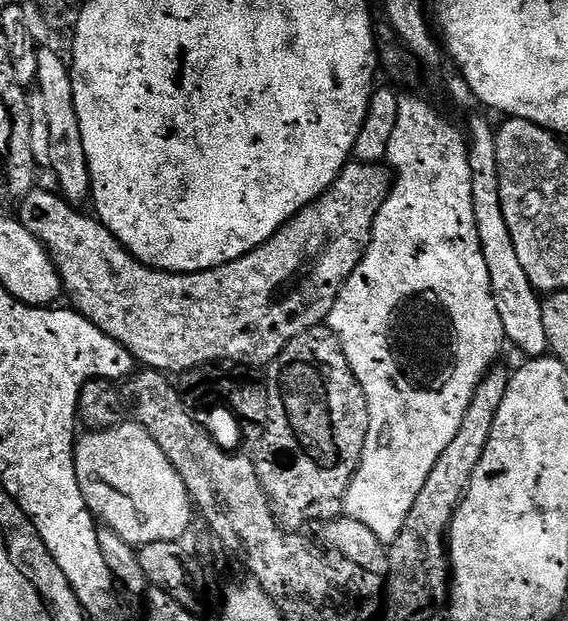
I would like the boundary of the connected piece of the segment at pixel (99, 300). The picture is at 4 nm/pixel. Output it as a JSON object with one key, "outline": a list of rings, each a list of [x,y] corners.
{"outline":[[[351,160],[346,163],[346,167],[340,172],[338,179],[311,206],[306,206],[294,218],[289,218],[264,244],[260,244],[255,250],[248,252],[243,258],[238,258],[234,262],[229,262],[223,266],[213,266],[211,270],[196,272],[195,274],[167,274],[165,270],[154,270],[151,266],[144,265],[143,262],[139,262],[137,258],[132,257],[123,248],[120,240],[116,240],[116,236],[112,236],[112,232],[103,222],[98,221],[89,213],[87,213],[88,215],[82,214],[86,212],[79,212],[53,189],[50,189],[51,191],[41,190],[41,188],[31,190],[30,195],[22,199],[17,207],[17,210],[19,210],[16,211],[16,217],[19,222],[24,224],[24,228],[28,228],[28,232],[32,232],[32,236],[36,236],[36,240],[40,240],[40,244],[50,253],[50,259],[54,261],[58,275],[62,277],[62,288],[65,297],[70,297],[69,305],[73,309],[83,314],[88,320],[92,320],[92,324],[96,324],[96,328],[100,328],[100,332],[112,336],[112,340],[116,340],[124,349],[129,351],[143,367],[182,376],[189,371],[205,367],[207,364],[230,363],[241,364],[246,368],[262,365],[262,367],[265,367],[273,362],[276,356],[280,356],[280,352],[296,336],[300,336],[306,330],[311,330],[314,326],[323,325],[329,319],[332,308],[336,304],[339,290],[348,280],[348,276],[352,276],[352,272],[366,254],[366,246],[370,243],[374,221],[384,204],[384,200],[390,194],[391,185],[392,174],[385,165]]]}

